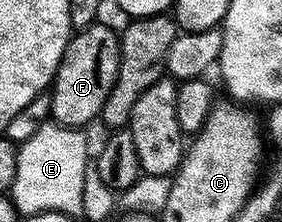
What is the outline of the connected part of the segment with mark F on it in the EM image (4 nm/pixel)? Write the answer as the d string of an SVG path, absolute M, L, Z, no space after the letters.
M101 25L88 26L87 29L74 33L69 40L69 47L51 87L52 121L58 126L79 130L89 128L93 121L96 123L107 104L107 96L111 96L111 88L115 88L115 80L119 80L123 42L122 39L117 39L117 34L111 27Z

